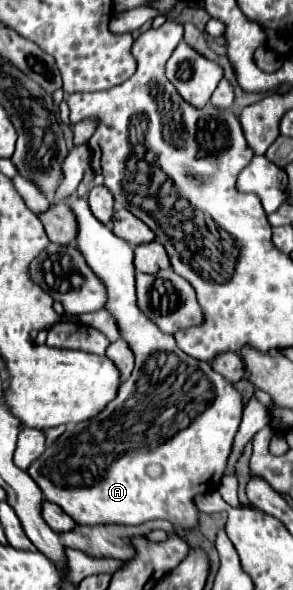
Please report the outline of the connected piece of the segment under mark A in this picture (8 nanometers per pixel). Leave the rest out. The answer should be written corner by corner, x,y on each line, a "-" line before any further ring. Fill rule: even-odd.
87,197
73,199
69,207
77,219
75,247
83,251
83,257
87,259
91,271
95,271
95,275
99,275
99,279
103,279
103,285
107,287
107,311
117,321
123,341
131,347
135,355
135,369
131,377
119,387
117,397
99,415
73,427
67,425
67,431
55,443
51,443
39,459
29,465
27,473
39,485
39,489
43,489
43,495
51,503
57,503
79,525
141,525
153,519
165,519
183,529
189,529
197,523
193,497
197,493
215,491
219,487
221,475
225,473
233,439
241,425
244,407
242,396
231,383
223,379
223,375
215,373
209,363
185,355
175,345
173,337
167,337
155,323
147,319
147,315
143,315
143,311
139,311
135,299
135,267
131,245
115,237
111,227
95,219
87,205

